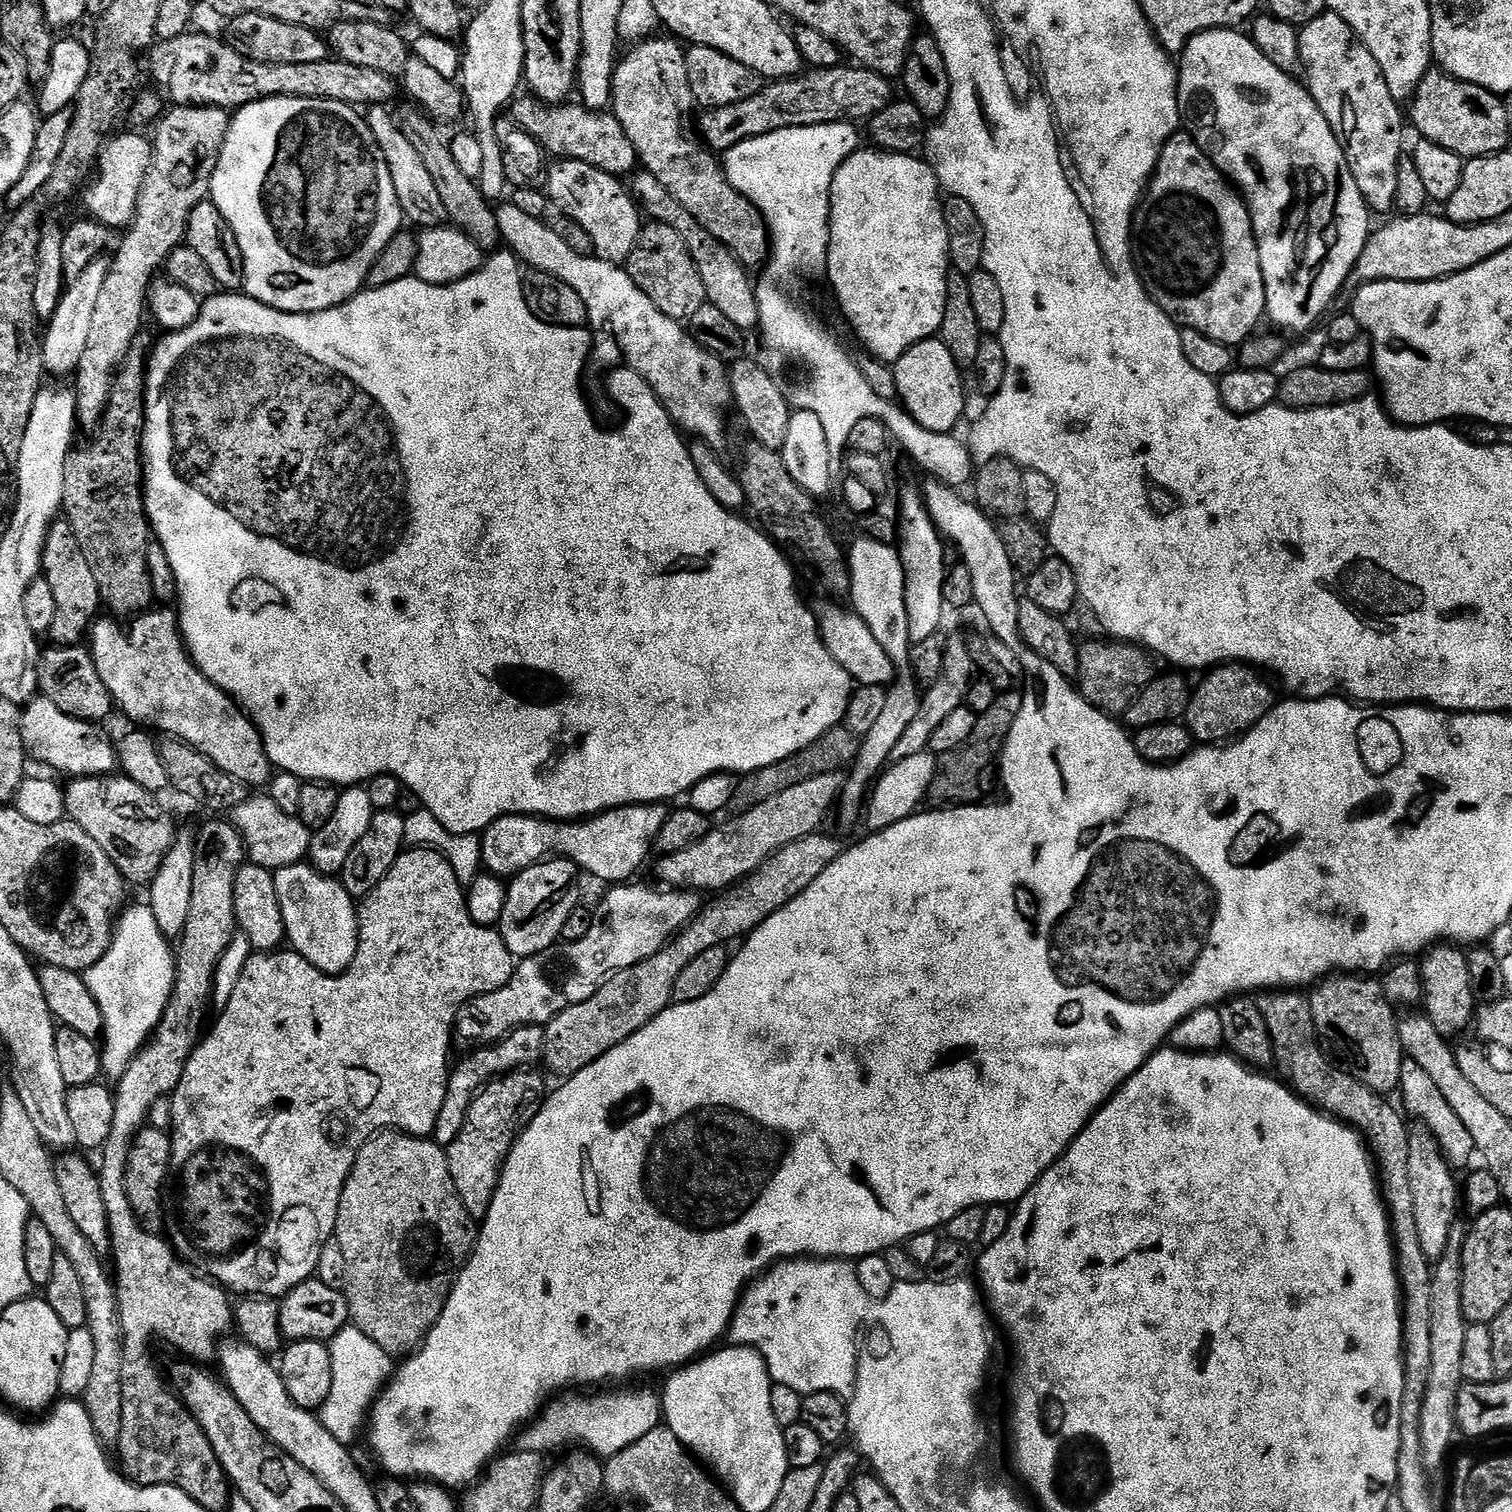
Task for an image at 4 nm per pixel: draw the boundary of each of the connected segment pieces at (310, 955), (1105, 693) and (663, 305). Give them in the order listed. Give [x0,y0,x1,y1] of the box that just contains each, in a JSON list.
[[274,870,358,976],[1078,640,1153,718],[626,222,708,322]]

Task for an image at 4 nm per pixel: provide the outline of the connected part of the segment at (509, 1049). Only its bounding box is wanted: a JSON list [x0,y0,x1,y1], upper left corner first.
[431,1024,544,1146]

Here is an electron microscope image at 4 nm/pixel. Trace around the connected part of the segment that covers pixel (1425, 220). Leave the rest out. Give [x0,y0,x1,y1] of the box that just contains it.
[1347,214,1489,290]

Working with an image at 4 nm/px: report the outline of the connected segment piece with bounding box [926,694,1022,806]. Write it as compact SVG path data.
M1008 694L997 695L994 706L990 706L990 710L979 713L974 726L974 734L970 734L970 738L966 744L963 744L958 750L950 750L949 752L939 753L936 764L936 773L931 773L930 783L927 785L926 792L933 800L936 806L963 806L966 804L975 804L981 799L980 796L984 792L984 775L988 771L993 771L994 765L997 763L998 757L1004 750L1004 743L1008 741L1010 730L1014 726L1014 718L1018 714L1018 710L1022 706L1022 695L1014 694L1014 696L1004 696Z

